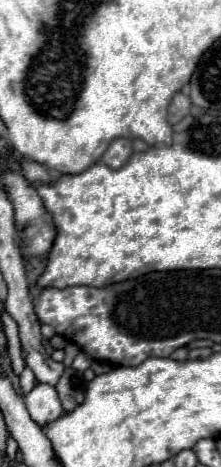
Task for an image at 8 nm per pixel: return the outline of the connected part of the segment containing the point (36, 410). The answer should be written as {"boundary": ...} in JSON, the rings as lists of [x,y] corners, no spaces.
{"boundary":[[[37,383],[33,387],[33,391],[25,397],[25,405],[29,409],[31,419],[39,425],[55,421],[63,413],[63,407],[61,407],[61,401],[57,397],[55,387],[45,385],[45,383]]]}

